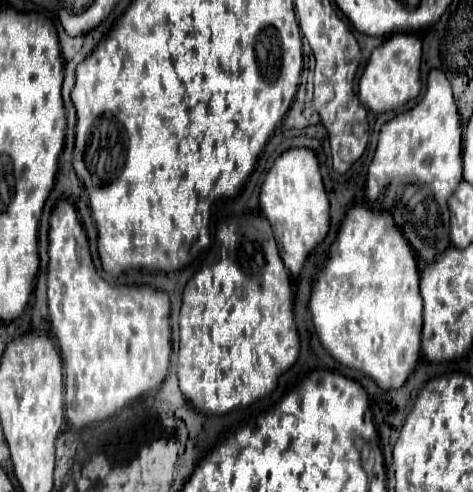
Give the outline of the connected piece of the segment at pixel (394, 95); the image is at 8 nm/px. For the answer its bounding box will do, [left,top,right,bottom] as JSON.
[358,34,422,112]

